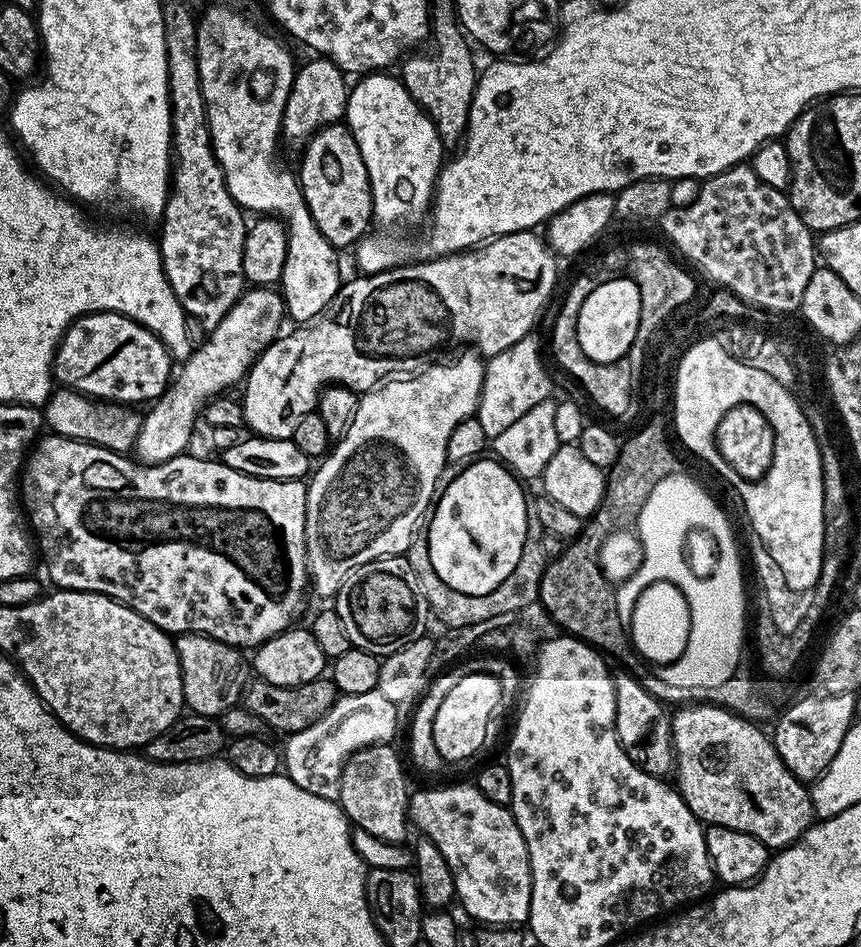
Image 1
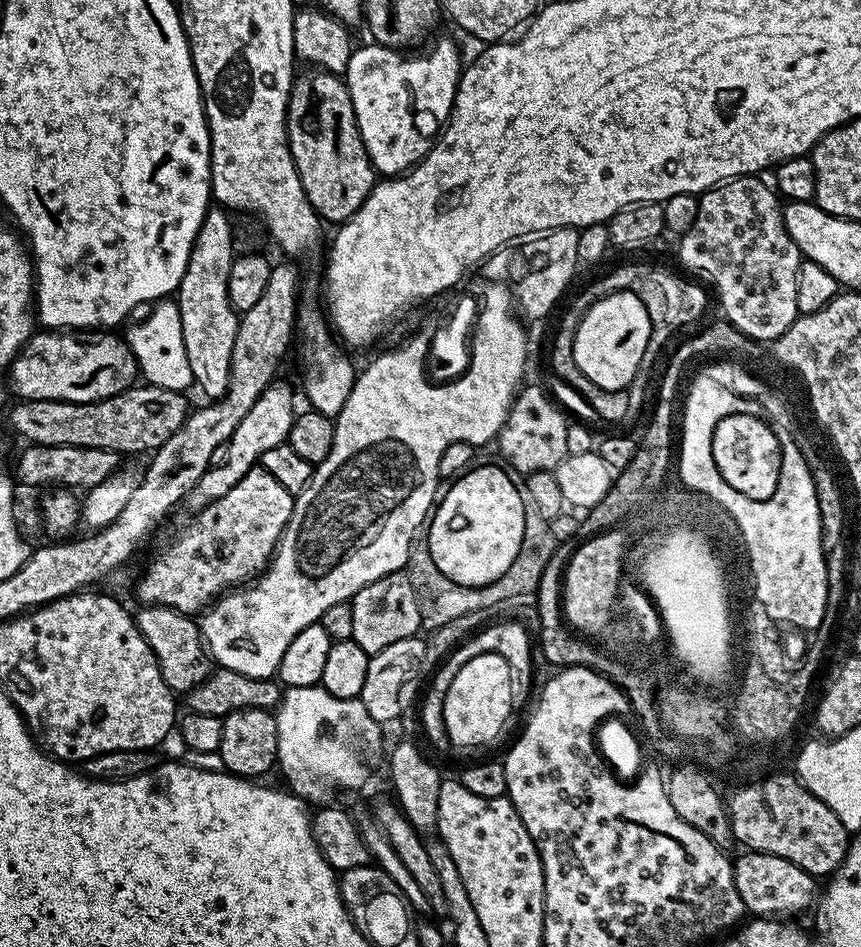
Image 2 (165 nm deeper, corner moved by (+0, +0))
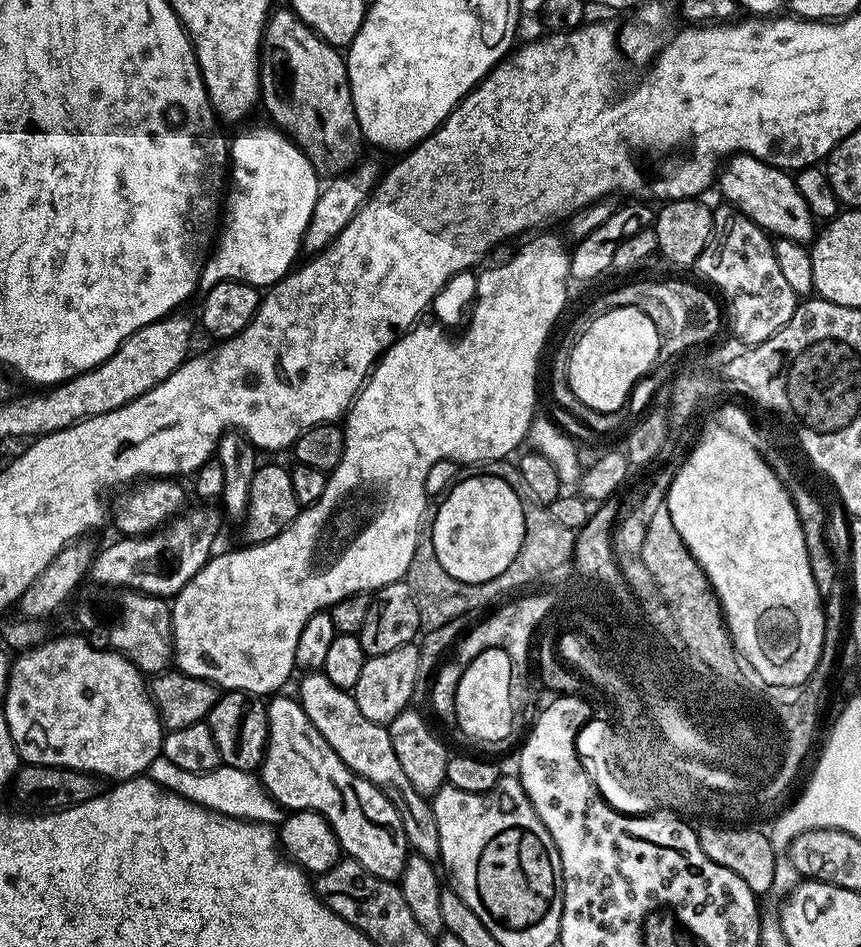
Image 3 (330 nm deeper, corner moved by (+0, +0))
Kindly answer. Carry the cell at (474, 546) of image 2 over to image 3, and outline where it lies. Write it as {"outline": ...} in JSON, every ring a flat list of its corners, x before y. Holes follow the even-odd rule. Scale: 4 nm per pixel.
{"outline":[[468,476,464,481,462,480,451,485,447,495,439,501,439,503,441,502,440,509,435,509,436,552,440,552,440,560,444,560,444,568,448,568,448,572,456,572,456,576,464,576,464,580,484,580,484,576,496,576,496,572,500,572,500,568,504,568,504,564,508,564,508,560,512,560,512,552,516,552,516,544,524,544,526,537,524,504,520,501,521,493,519,491,516,493,500,476]]}

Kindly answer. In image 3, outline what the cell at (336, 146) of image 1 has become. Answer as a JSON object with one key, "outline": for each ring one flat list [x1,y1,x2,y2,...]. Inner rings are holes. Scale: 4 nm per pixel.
{"outline":[[284,6,284,8,278,8,269,15,268,23,264,26,264,37,260,43,260,100,262,101,262,108,264,104,269,118,272,119,269,121,275,127,283,130,287,135,292,137,292,141,304,151,306,158,316,168,317,173,325,174,324,172,328,172,327,174,339,174,346,172,353,164,361,159,360,144,362,145,362,137,360,127,358,126,356,111,354,110,354,102,352,101,352,91,350,90,350,82,348,81,348,65,345,57,320,37,317,32,307,28,298,18,298,14,292,12,291,7]]}

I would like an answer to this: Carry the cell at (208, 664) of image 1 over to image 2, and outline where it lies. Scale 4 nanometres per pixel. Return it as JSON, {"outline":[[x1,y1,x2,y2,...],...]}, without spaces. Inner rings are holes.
{"outline":[[157,604,139,610,141,612,137,611,134,616,136,625,158,662,166,686,174,694,187,694,194,685,202,683,210,671,210,657,200,635,199,623,187,612,160,608]]}

